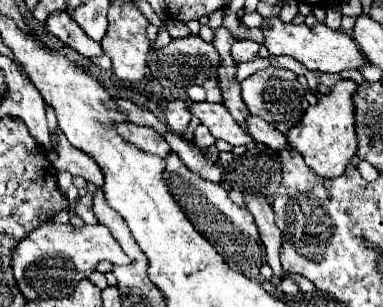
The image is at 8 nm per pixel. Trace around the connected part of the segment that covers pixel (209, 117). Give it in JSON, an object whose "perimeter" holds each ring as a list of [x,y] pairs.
{"perimeter":[[[193,103],[189,105],[189,111],[199,117],[199,121],[211,131],[215,139],[223,139],[229,145],[251,145],[253,137],[247,135],[241,125],[223,109],[223,103]]]}

